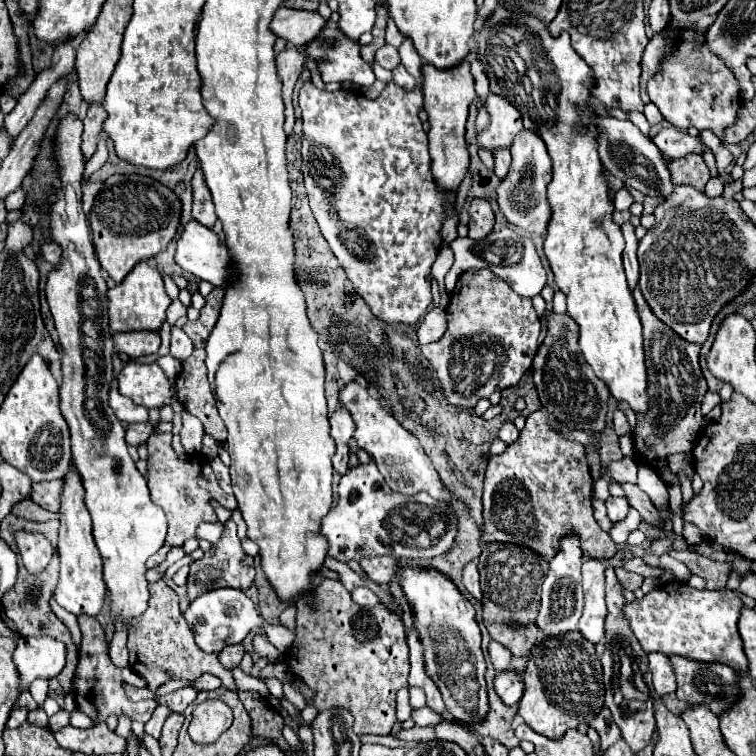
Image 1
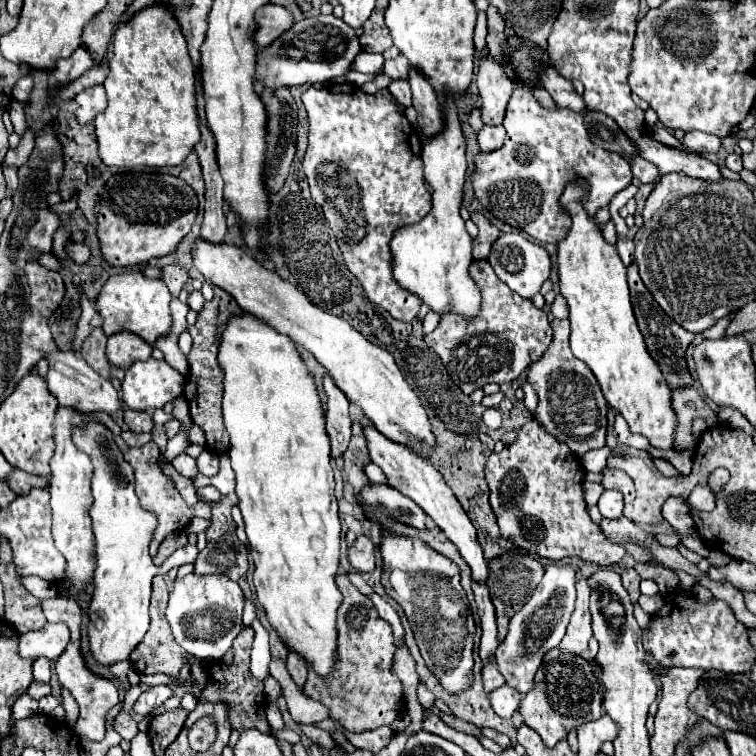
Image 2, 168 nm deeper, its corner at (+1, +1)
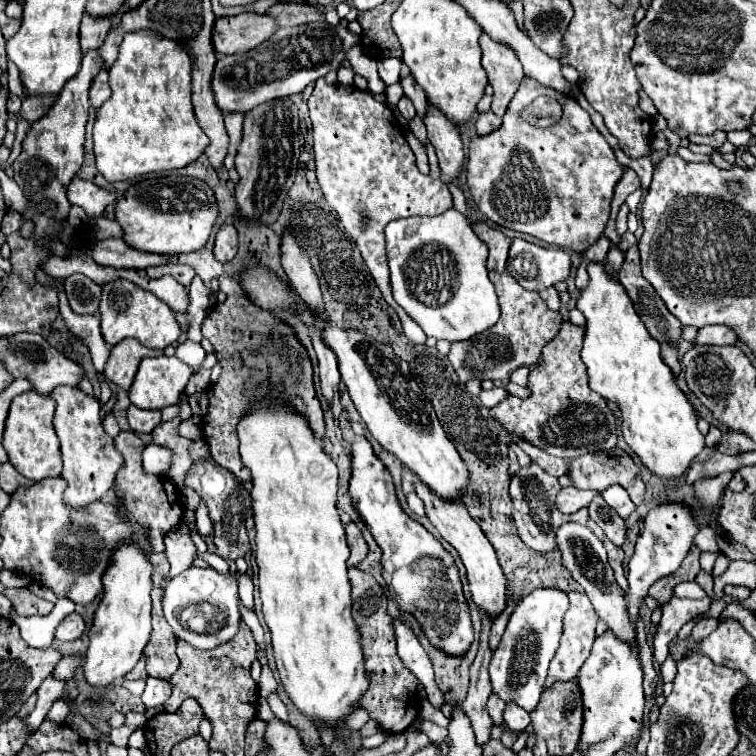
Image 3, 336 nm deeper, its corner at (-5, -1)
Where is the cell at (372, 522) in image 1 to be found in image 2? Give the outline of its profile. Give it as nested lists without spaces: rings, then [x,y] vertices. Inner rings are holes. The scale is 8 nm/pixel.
[[[368,482],[360,490],[360,498],[364,506],[382,506],[386,516],[396,518],[416,530],[428,530],[428,516],[424,516],[420,506],[386,484]]]

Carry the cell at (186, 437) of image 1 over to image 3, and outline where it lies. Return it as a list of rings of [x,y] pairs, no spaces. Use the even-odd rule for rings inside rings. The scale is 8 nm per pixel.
[[[156,444],[146,446],[142,452],[144,470],[152,472],[152,474],[164,474],[170,466],[170,460],[172,460],[172,452],[162,446],[156,446]]]

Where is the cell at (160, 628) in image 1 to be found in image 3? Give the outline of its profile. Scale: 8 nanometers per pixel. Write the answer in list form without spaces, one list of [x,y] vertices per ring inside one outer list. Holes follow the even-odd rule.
[[[152,588],[152,636],[150,642],[144,650],[148,662],[146,662],[146,672],[152,678],[170,678],[174,670],[178,670],[178,656],[176,656],[176,636],[170,628],[170,624],[166,622],[164,614],[162,614],[162,588]]]

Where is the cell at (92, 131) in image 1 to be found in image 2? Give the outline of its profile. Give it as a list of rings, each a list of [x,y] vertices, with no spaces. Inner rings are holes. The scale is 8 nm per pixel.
[[[92,86],[84,92],[80,92],[76,98],[78,102],[78,110],[76,110],[76,120],[78,124],[90,124],[96,114],[102,114],[106,108],[106,92],[104,86]]]

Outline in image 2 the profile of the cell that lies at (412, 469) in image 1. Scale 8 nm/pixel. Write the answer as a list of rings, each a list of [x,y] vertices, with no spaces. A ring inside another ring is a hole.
[[[370,422],[364,424],[364,436],[366,436],[370,458],[386,474],[388,486],[396,488],[398,492],[402,492],[404,496],[408,496],[416,504],[420,504],[420,508],[438,524],[438,528],[442,528],[442,532],[458,546],[462,558],[472,568],[472,578],[476,582],[484,582],[488,578],[488,564],[482,556],[482,548],[480,548],[478,538],[476,538],[476,528],[470,522],[470,518],[466,516],[466,512],[460,506],[460,502],[456,500],[456,496],[452,494],[450,486],[444,482],[444,478],[432,468],[432,464],[426,458],[420,458],[420,454],[410,452],[406,446],[400,446],[398,442],[384,438],[384,434],[380,434],[376,430],[376,426],[372,426]]]

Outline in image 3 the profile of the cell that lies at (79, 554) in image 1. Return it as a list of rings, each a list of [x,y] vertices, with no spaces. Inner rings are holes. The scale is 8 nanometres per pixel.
[[[70,386],[56,388],[54,392],[50,392],[50,396],[56,402],[54,428],[62,444],[62,478],[68,482],[68,488],[64,492],[66,504],[72,508],[84,508],[86,504],[104,500],[114,488],[116,472],[122,468],[124,456],[116,450],[114,440],[102,428],[102,420],[98,416],[100,402],[80,388]]]

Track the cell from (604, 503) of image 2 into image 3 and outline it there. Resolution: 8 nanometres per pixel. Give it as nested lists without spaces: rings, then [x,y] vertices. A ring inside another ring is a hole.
[[[618,484],[606,488],[606,490],[602,492],[602,496],[604,496],[606,504],[608,504],[612,510],[616,510],[618,516],[622,516],[622,518],[630,516],[630,514],[634,512],[634,508],[636,508],[634,502],[630,500],[630,496],[626,494],[626,490],[624,490],[622,486],[618,486]]]

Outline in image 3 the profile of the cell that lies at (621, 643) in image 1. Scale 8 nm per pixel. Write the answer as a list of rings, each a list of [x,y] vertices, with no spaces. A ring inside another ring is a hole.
[[[574,522],[562,524],[558,528],[556,540],[558,540],[558,550],[562,554],[562,562],[570,570],[572,578],[584,588],[584,592],[590,598],[596,614],[602,620],[606,620],[608,628],[616,636],[620,636],[626,642],[632,642],[634,640],[634,628],[628,622],[628,612],[626,612],[626,602],[624,602],[624,590],[614,580],[614,572],[612,572],[612,568],[610,568],[610,564],[606,560],[606,550],[604,550],[602,542],[596,538],[596,534],[590,528],[582,526],[582,524],[574,524]]]

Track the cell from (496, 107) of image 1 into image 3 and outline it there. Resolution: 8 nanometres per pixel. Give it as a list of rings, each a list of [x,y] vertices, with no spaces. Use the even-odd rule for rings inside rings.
[[[482,32],[480,36],[480,48],[482,48],[482,66],[488,72],[488,80],[494,88],[494,102],[492,112],[496,116],[504,116],[508,110],[508,104],[518,90],[520,80],[524,78],[524,68],[516,56],[516,52],[498,40],[492,40]]]

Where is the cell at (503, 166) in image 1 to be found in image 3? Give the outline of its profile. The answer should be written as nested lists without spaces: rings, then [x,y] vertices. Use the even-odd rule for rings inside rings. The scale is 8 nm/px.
[[[484,112],[484,114],[478,114],[478,120],[476,120],[476,130],[480,136],[484,134],[490,134],[492,130],[496,130],[498,126],[502,124],[502,118],[500,116],[494,116],[494,112]]]

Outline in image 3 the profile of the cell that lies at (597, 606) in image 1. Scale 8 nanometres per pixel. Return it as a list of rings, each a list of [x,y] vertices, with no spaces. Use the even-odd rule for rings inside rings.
[[[568,592],[568,600],[570,600],[570,608],[566,610],[566,616],[564,616],[564,628],[562,628],[560,646],[558,646],[554,658],[550,660],[544,690],[552,688],[554,682],[568,682],[568,680],[576,678],[580,666],[586,662],[586,656],[590,654],[590,648],[592,648],[592,642],[594,642],[594,636],[596,636],[594,628],[596,628],[598,616],[596,616],[588,596],[584,592]]]

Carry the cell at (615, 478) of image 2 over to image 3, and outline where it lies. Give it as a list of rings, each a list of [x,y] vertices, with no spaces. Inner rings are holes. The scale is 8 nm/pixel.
[[[590,452],[586,456],[570,460],[568,476],[578,490],[606,490],[612,484],[620,484],[634,504],[642,504],[644,482],[634,460],[622,452]]]

